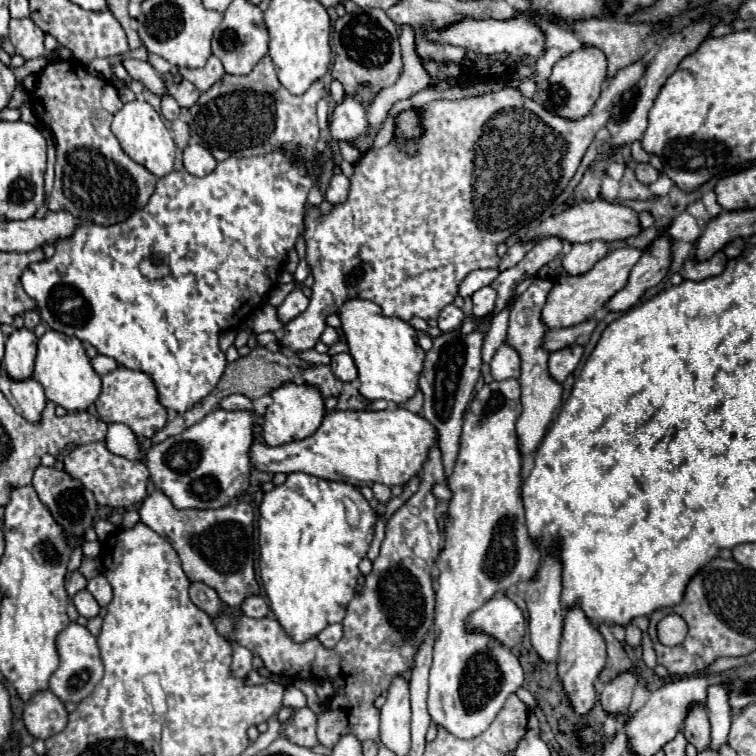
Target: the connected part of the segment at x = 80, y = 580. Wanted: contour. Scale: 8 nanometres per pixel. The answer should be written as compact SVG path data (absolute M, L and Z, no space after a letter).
M78 570L66 576L66 592L68 592L68 596L74 596L76 592L80 592L84 588L86 588L86 578Z

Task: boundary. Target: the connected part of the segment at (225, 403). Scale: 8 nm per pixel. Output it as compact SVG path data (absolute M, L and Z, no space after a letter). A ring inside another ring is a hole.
M230 394L222 400L222 408L228 408L228 410L232 410L232 408L252 408L252 402L242 394Z

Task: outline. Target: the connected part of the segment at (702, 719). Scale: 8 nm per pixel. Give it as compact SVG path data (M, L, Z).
M702 706L692 708L692 712L688 714L688 720L682 728L682 734L698 752L702 752L710 744L710 722L708 722L706 710Z

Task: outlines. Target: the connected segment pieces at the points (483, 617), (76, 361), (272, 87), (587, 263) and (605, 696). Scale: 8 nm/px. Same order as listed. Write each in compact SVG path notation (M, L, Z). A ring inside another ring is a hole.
M496 594L466 618L466 630L484 632L506 648L514 648L522 642L524 626L522 610L504 594Z
M48 330L38 340L38 356L34 368L34 380L44 386L46 398L68 412L86 410L100 394L100 376L90 366L90 358L86 356L82 342L74 336L64 336L62 332Z
M264 56L250 74L224 74L198 102L190 108L192 138L204 144L216 160L230 156L264 156L270 152L286 152L294 162L298 156L312 160L318 142L316 102L326 96L324 84L316 80L304 96L290 94L276 78L270 56Z
M590 242L590 244L574 244L570 252L562 258L562 266L570 276L586 274L600 258L608 252L606 242Z
M632 672L620 674L620 680L616 680L616 684L608 684L608 688L604 688L598 694L598 700L600 700L606 714L614 714L614 716L628 714L632 690L636 686L636 680L632 680L632 676L634 676Z

